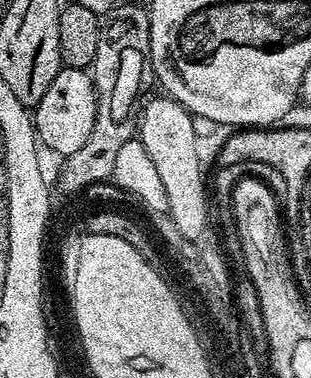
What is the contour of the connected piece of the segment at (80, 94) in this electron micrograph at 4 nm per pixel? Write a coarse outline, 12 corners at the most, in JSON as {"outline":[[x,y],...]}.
{"outline":[[63,67],[33,109],[35,133],[59,157],[95,120],[95,84]]}

